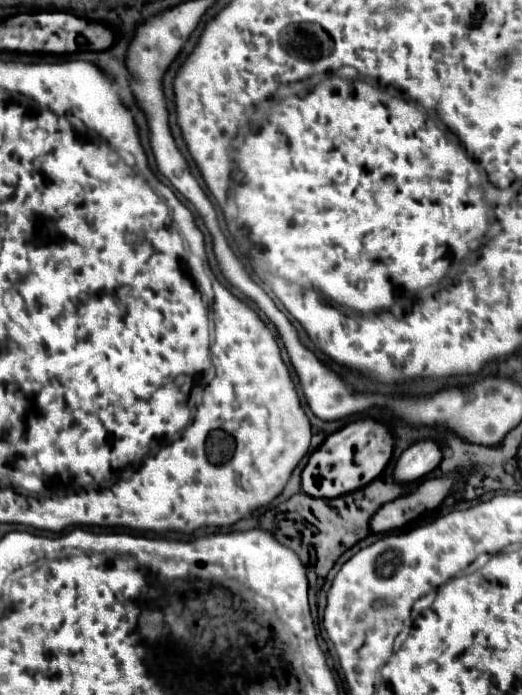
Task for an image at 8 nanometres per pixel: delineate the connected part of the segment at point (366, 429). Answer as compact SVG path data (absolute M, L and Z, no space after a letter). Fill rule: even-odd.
M375 419L351 421L343 429L331 433L323 441L323 445L309 457L309 463L301 475L303 491L311 497L333 499L371 483L387 467L393 453L393 443L395 439L391 441L391 427L387 423Z

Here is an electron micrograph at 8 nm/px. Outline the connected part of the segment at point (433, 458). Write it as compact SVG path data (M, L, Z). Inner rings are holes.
M423 439L413 443L403 451L395 465L395 479L403 483L419 481L423 475L431 473L443 459L443 447L435 439Z

